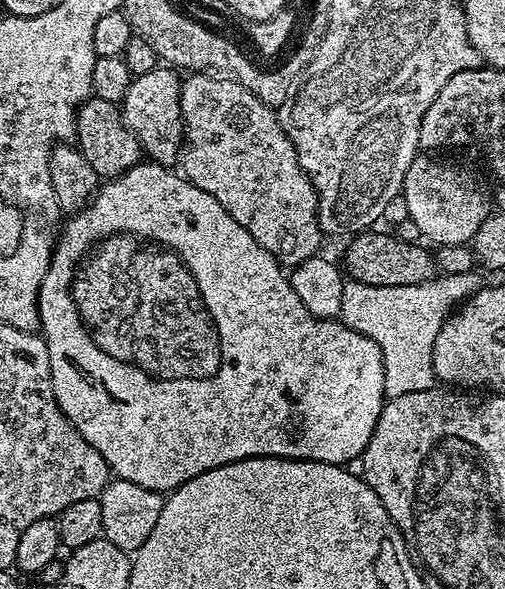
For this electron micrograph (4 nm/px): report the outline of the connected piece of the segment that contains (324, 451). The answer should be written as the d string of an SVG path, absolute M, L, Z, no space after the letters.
M138 161L120 177L103 181L94 197L73 216L67 217L70 219L67 220L66 227L64 227L64 222L57 235L54 255L37 298L40 333L46 339L48 348L54 398L60 404L64 416L68 416L68 420L72 420L76 432L80 432L80 436L84 436L84 440L88 440L88 444L92 444L92 448L96 448L96 452L100 452L100 456L104 456L104 460L110 465L111 475L159 492L169 492L177 486L184 485L188 480L200 476L200 472L208 472L212 468L220 468L224 464L232 464L245 458L292 458L303 462L327 462L333 466L346 466L353 458L361 458L363 452L368 448L368 440L372 440L376 420L380 420L380 412L387 401L384 388L384 360L380 356L380 348L376 344L376 340L348 328L340 320L312 316L312 312L308 312L308 308L304 308L300 296L296 296L296 292L290 287L287 271L267 250L260 248L260 244L256 244L256 240L252 240L252 236L248 236L248 232L244 232L244 228L240 228L240 224L236 224L236 220L232 220L232 216L228 216L228 212L224 212L224 208L220 208L220 200L208 196L208 192L196 188L185 176L179 176L177 173L174 175L174 172L173 169L164 167L159 162Z

